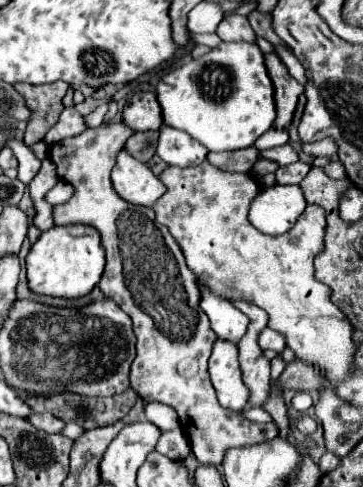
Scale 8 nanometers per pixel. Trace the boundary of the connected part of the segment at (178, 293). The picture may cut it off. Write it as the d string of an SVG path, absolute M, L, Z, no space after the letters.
M117 122L89 128L75 138L51 146L49 158L57 164L59 178L75 186L73 198L55 208L55 224L85 224L99 230L107 258L99 288L105 298L117 302L133 320L137 336L131 386L145 402L159 400L177 410L179 422L185 426L191 448L201 464L221 464L227 448L275 438L277 426L273 422L253 424L239 412L219 406L207 370L217 336L209 328L207 314L199 308L197 278L187 268L169 230L155 220L153 210L125 202L111 186L109 174L115 164L115 152L119 152L129 136L131 130Z

